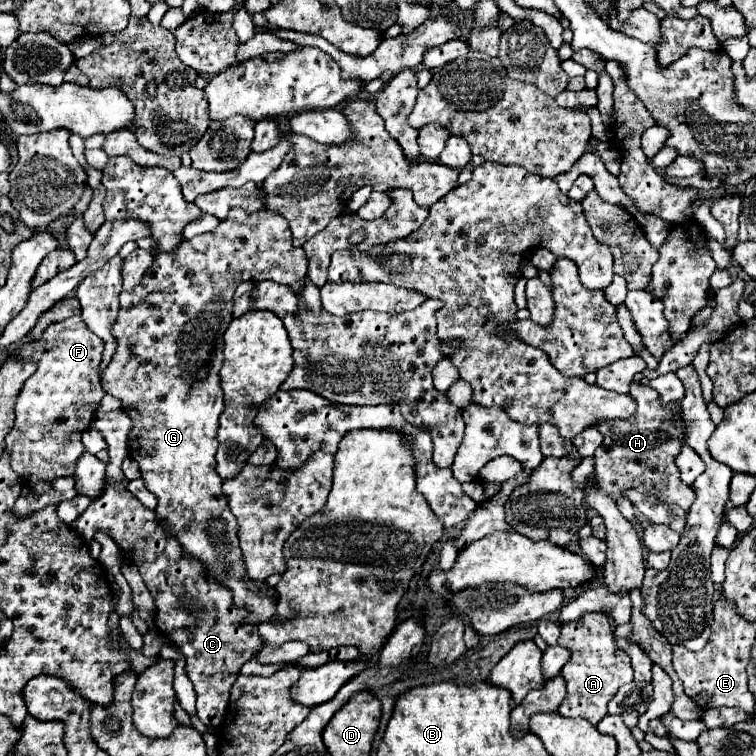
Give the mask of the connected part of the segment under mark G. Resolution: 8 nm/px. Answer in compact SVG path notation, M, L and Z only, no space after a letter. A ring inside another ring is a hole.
M234 207L230 215L208 235L184 239L180 247L160 251L160 255L154 257L154 265L144 273L142 281L132 291L120 293L120 311L112 327L118 349L102 377L104 391L122 399L122 409L126 409L134 421L134 429L130 431L130 455L138 461L146 487L158 497L158 517L168 523L170 533L178 539L184 551L206 565L210 577L232 589L236 607L246 607L250 611L250 617L244 623L252 625L278 623L272 621L276 601L266 593L254 595L246 589L250 579L246 575L238 545L238 523L230 513L228 499L222 493L222 479L216 473L214 455L218 449L218 417L224 411L224 395L218 377L224 361L222 337L232 321L234 291L242 281L258 283L272 279L298 289L306 271L304 249L296 249L292 245L292 233L282 215L268 209L248 215L240 207Z

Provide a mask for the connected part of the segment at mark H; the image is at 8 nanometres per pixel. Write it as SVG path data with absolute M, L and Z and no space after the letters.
M632 383L630 395L638 405L630 419L612 419L596 425L604 435L604 443L594 453L596 481L600 483L602 491L608 491L608 495L620 495L626 489L636 489L644 491L646 495L656 495L664 503L680 505L688 511L696 501L696 491L680 481L680 471L674 463L682 443L686 443L684 421L678 419L678 425L672 421L672 411L660 405L658 393L652 387Z

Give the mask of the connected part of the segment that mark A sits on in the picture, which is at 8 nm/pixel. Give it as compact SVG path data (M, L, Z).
M586 613L580 621L564 623L560 633L560 645L566 647L572 657L562 669L562 677L568 687L568 697L560 705L558 713L562 717L582 717L592 725L598 725L606 715L608 701L616 695L616 691L632 681L634 669L628 653L624 653L612 635L612 627L604 613Z

